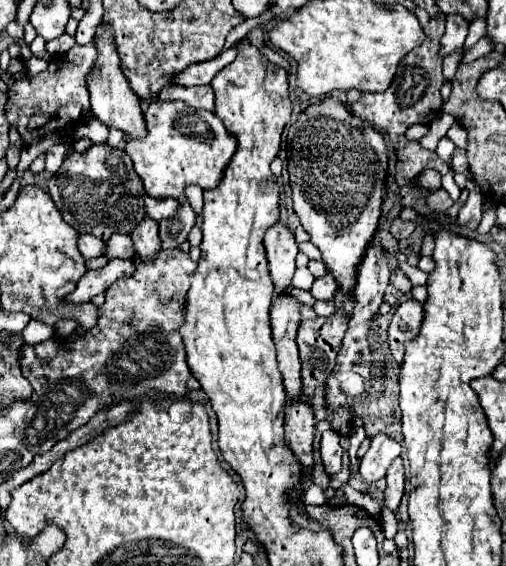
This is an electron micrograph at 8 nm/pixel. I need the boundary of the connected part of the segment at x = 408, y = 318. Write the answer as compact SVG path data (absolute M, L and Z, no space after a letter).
M414 299L398 305L398 309L390 321L390 329L388 329L388 345L390 345L390 351L396 361L402 361L402 357L404 357L404 343L418 337L418 331L422 325L422 315L424 315L422 303L414 301Z

